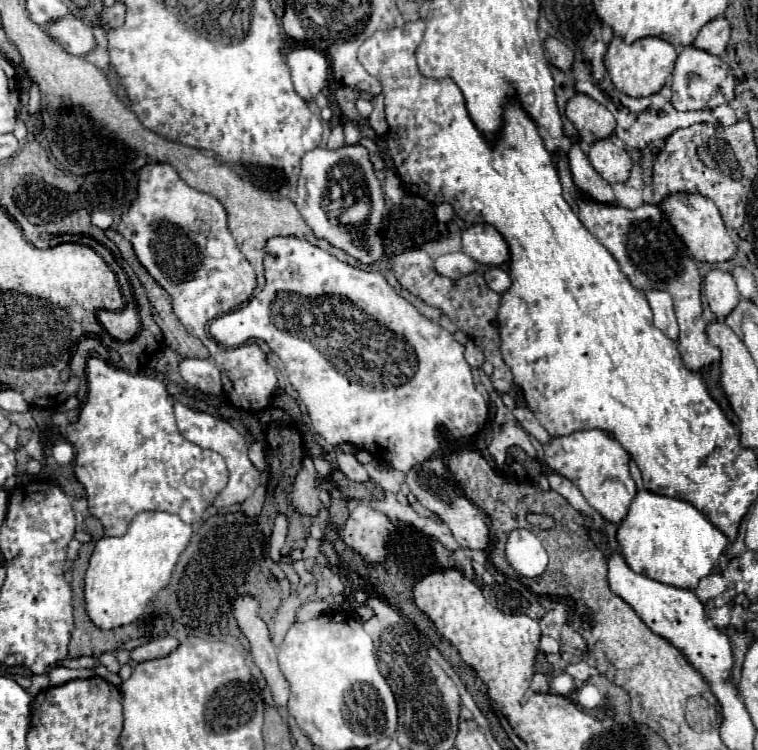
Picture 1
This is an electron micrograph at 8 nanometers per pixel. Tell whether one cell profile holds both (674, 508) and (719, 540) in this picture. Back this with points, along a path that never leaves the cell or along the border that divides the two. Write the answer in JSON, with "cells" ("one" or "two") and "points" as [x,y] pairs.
{"cells":"one","points":[[694,530]]}

